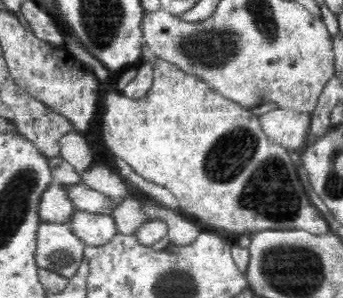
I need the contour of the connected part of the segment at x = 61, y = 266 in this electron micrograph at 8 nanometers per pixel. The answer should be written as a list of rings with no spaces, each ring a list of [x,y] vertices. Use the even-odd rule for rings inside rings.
[[[41,222],[37,228],[35,260],[39,268],[64,276],[69,280],[84,260],[85,244],[73,233],[69,223]]]

